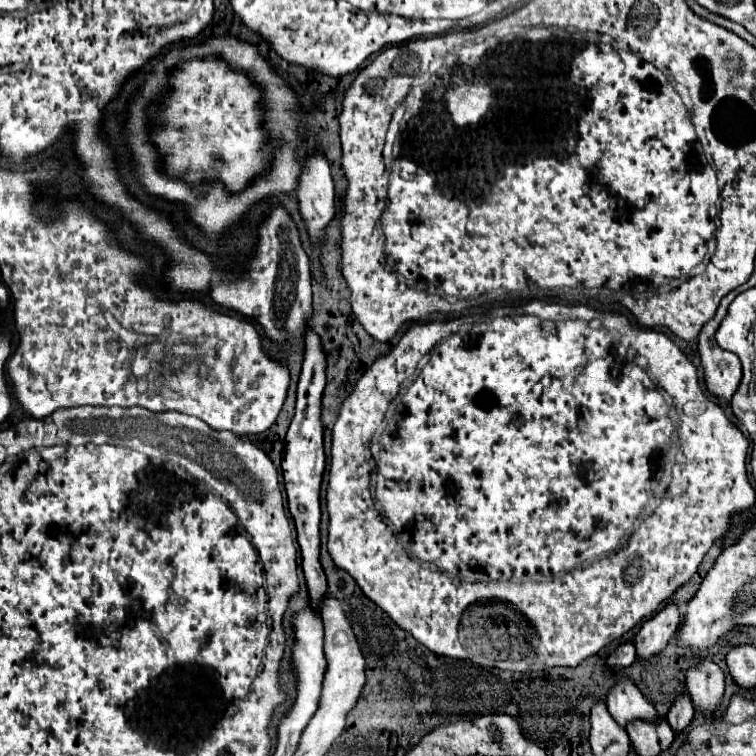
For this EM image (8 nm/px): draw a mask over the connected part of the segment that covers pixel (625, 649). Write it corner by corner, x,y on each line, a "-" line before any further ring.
626,641
624,645
618,645
616,651
608,657
608,667
628,667
632,665
636,659
636,647
634,647
634,641

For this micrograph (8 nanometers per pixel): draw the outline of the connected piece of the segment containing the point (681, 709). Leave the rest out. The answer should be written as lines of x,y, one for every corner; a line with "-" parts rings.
686,693
678,695
678,697
674,699
668,715
666,715
668,723
672,725
672,729
674,729
676,733
680,733
682,729
686,729
686,727
690,725
692,717
694,717
694,703
692,703
690,695
686,695

